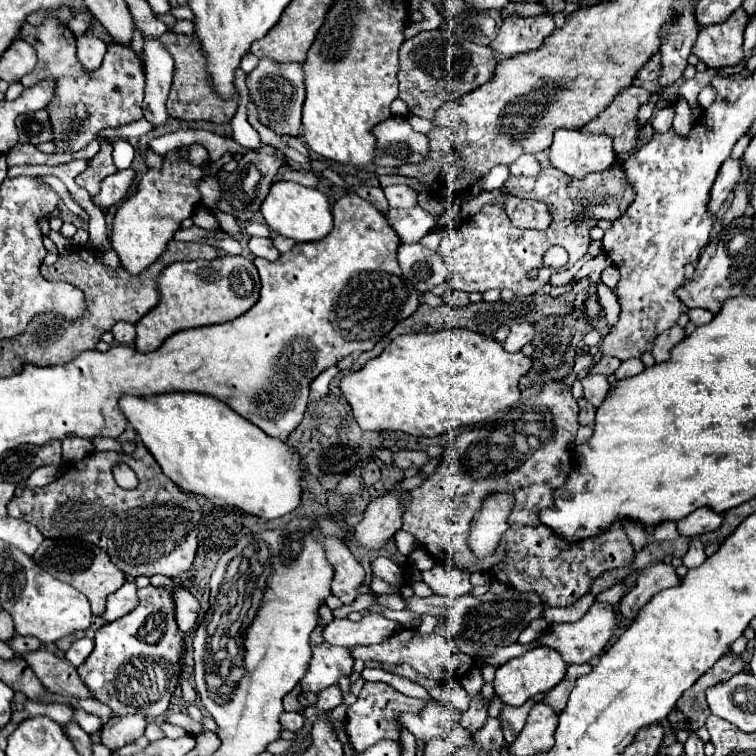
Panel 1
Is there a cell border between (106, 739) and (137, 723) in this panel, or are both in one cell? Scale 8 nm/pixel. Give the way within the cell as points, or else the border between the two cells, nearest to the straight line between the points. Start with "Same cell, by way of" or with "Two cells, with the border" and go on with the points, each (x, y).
Same cell, by way of (121, 736)

